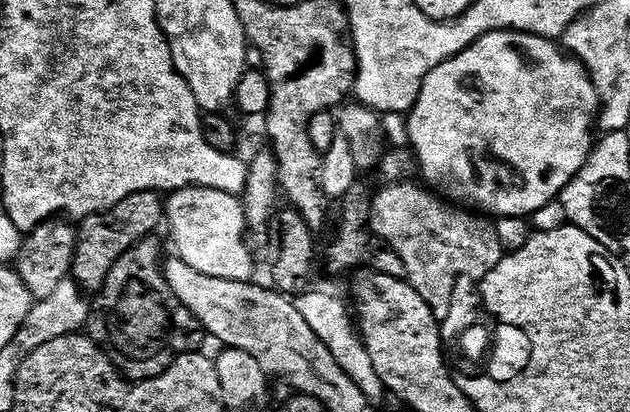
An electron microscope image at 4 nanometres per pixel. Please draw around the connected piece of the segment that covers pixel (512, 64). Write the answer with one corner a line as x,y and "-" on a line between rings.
500,30
475,40
475,44
471,44
471,48
467,48
463,52
459,52
459,56
439,64
439,68
435,68
435,72
431,72
425,77
425,83
419,92
417,102
407,115
409,146
417,158
420,177
425,177
424,181
442,199
461,208
472,208
485,216
498,214
501,218
521,218
524,214
539,213
544,206
549,206
552,202
554,205
567,188
567,184
571,184
573,177
583,168
583,164
588,160
595,145
593,126
595,130
600,108
601,101
597,95
597,89
589,73
585,71
584,64
572,56
567,56
566,51
556,41
514,30

